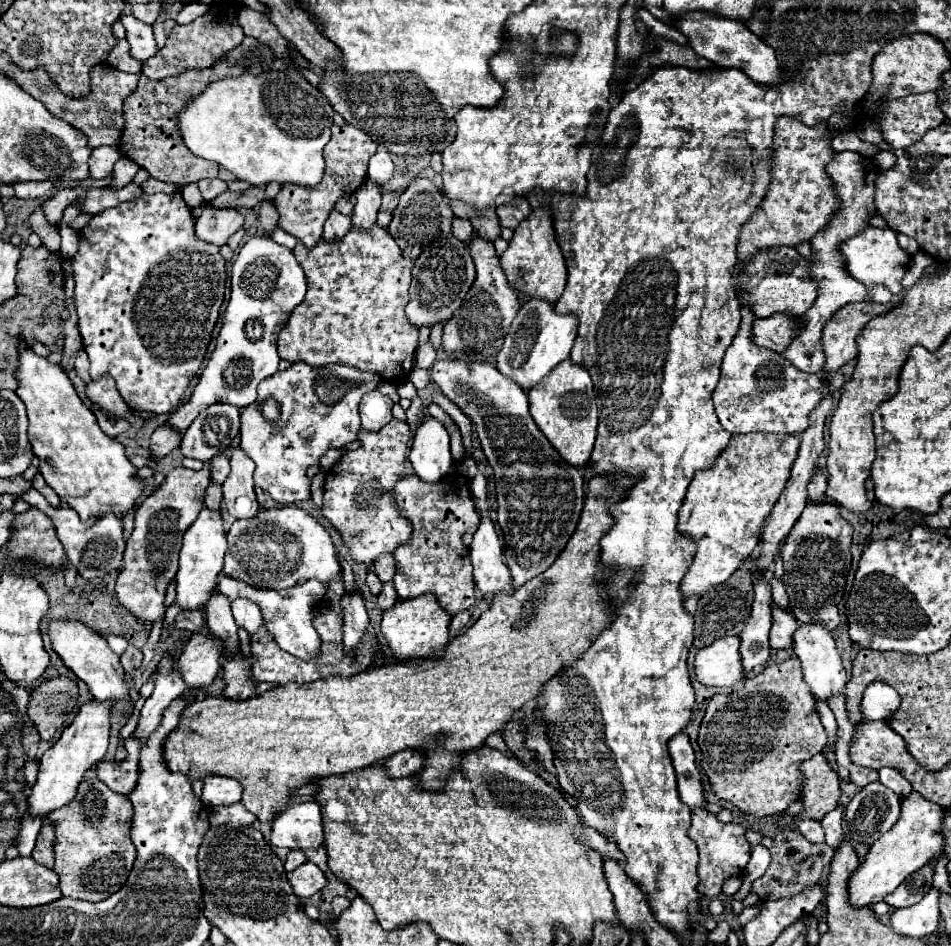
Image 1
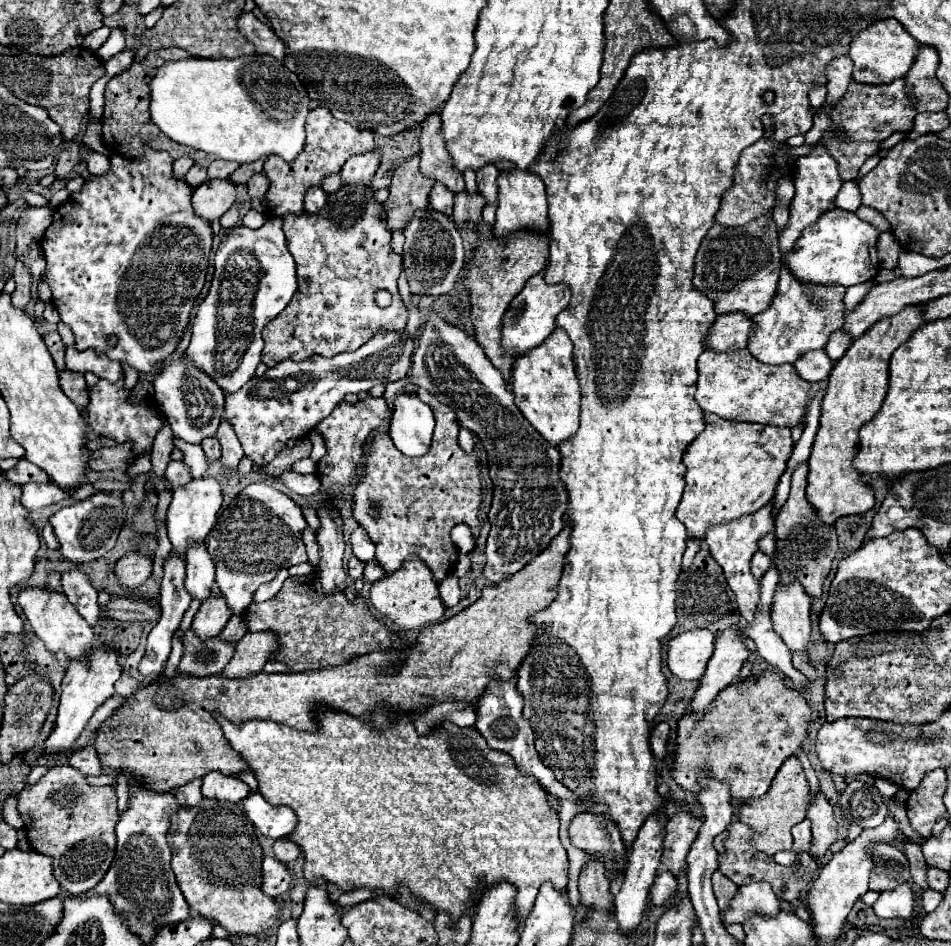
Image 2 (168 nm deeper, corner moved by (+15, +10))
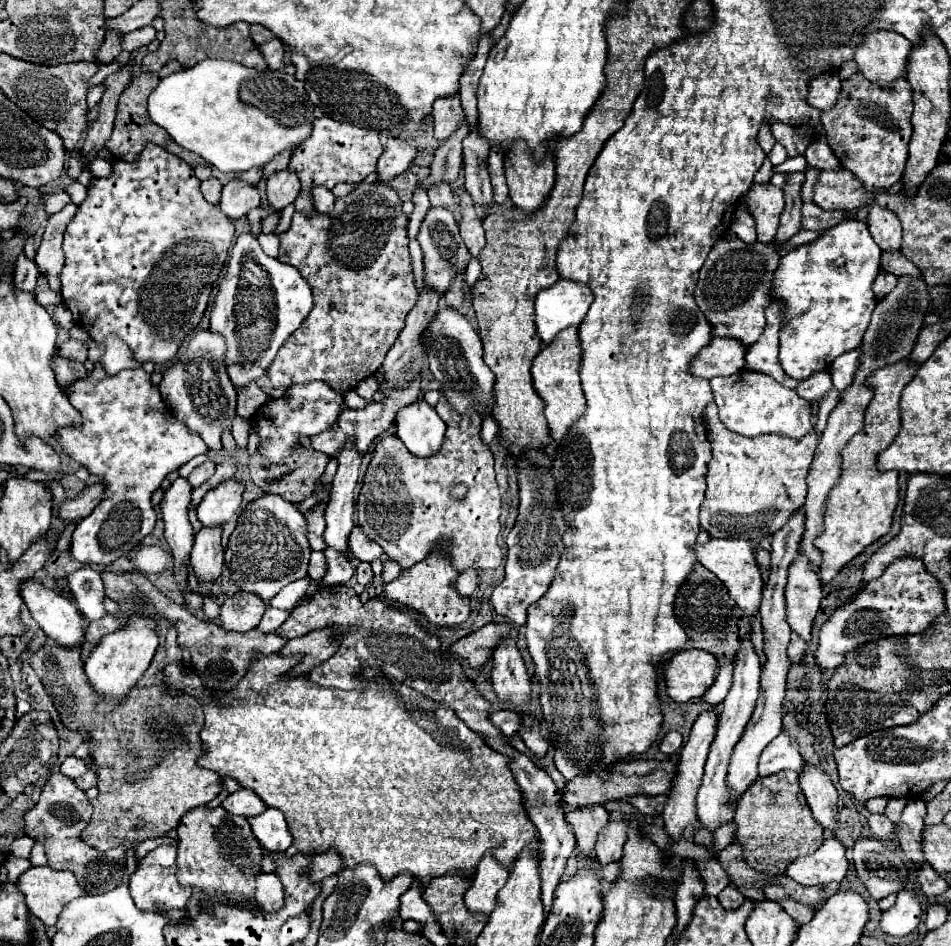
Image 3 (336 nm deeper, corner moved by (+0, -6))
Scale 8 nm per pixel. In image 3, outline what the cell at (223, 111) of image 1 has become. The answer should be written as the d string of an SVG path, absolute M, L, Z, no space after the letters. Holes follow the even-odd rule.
M203 60L203 62L195 64L193 68L185 68L185 70L181 70L181 72L175 72L175 74L163 78L163 80L159 82L159 86L157 86L157 88L151 92L151 96L149 96L149 116L151 116L151 120L153 120L155 124L159 124L161 128L165 128L165 130L169 132L169 136L171 136L181 148L199 154L205 162L209 162L211 166L215 166L215 168L221 170L221 172L245 172L245 170L251 170L251 168L263 168L263 166L265 166L269 160L273 160L277 154L281 154L281 152L285 152L285 150L293 152L303 140L307 140L307 138L311 136L311 126L313 126L313 120L315 120L313 110L315 110L315 106L309 102L303 84L301 84L295 76L291 76L291 74L287 74L287 72L283 72L283 70L265 70L265 72L259 72L259 70L255 70L255 68L241 66L241 64L233 62L233 60Z

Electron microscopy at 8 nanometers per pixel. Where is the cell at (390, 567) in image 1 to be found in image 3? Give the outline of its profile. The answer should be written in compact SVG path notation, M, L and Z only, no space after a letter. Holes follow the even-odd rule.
M355 526L355 532L351 532L351 556L361 562L373 562L383 556L383 548L377 542L369 540L359 526Z

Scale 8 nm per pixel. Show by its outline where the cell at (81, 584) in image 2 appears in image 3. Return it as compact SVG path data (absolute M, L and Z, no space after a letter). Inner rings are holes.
M83 566L75 574L71 574L67 580L69 580L71 596L77 602L79 612L89 622L101 620L103 616L107 616L107 610L105 610L105 604L103 604L105 588L103 588L101 574L97 570Z

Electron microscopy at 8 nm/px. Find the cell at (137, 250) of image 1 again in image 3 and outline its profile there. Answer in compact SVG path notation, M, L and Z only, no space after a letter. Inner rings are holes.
M147 144L139 160L113 162L111 176L95 180L85 202L69 222L63 240L63 304L71 310L73 322L87 330L97 344L103 344L113 334L127 342L139 364L153 362L157 368L169 366L205 314L213 284L227 260L233 232L233 222L203 198L191 166L161 146Z

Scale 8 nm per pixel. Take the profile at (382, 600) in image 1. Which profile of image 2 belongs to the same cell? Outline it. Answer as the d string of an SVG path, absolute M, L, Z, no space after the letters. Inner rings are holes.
M370 560L370 562L366 564L366 568L364 568L364 580L376 582L376 580L380 580L382 576L384 576L384 570L380 568L378 560Z

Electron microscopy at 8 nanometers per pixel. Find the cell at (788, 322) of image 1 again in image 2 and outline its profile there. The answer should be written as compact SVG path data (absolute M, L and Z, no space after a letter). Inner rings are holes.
M722 314L714 320L704 346L714 352L732 352L742 350L748 344L748 338L752 334L752 320L748 316L736 314Z

